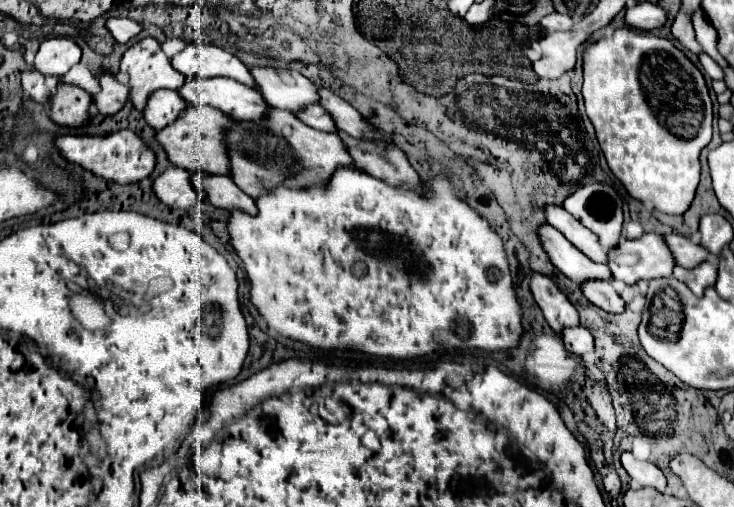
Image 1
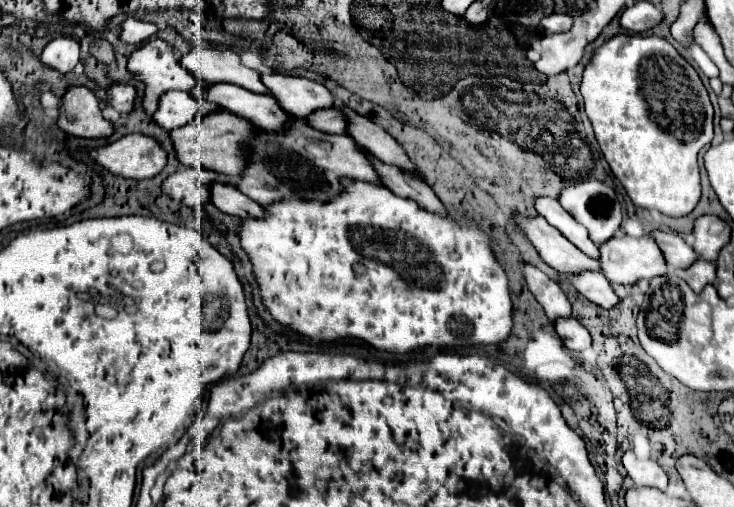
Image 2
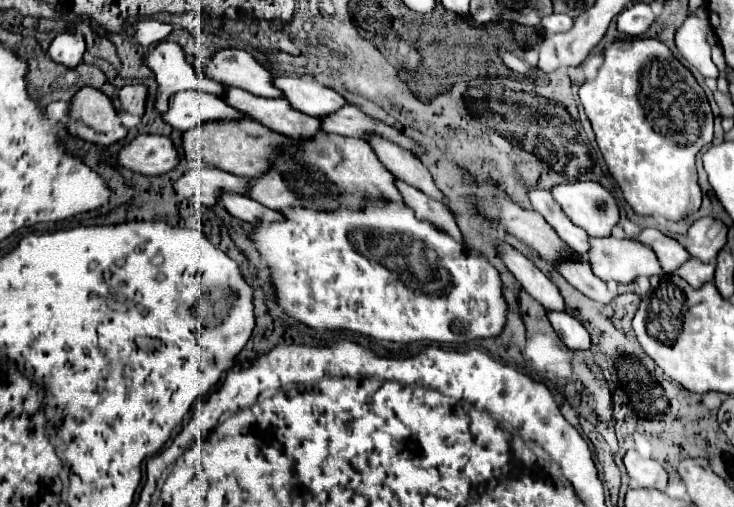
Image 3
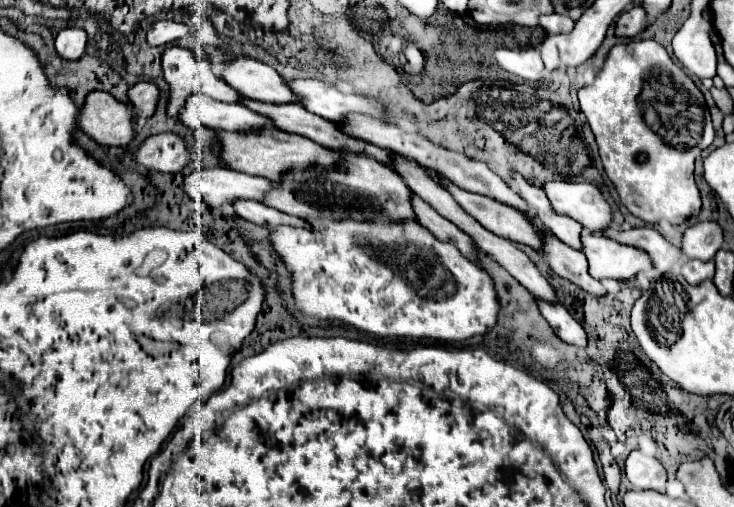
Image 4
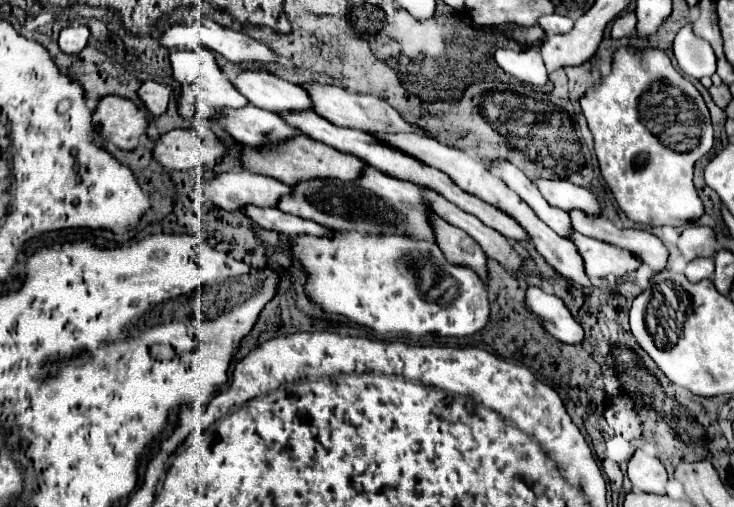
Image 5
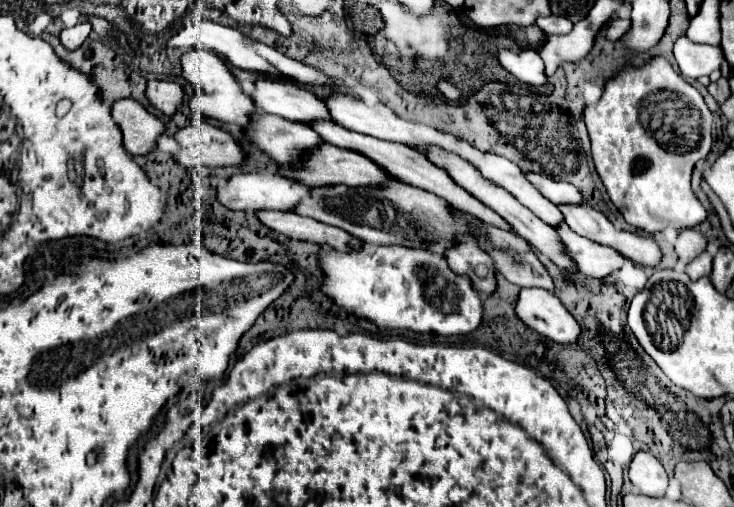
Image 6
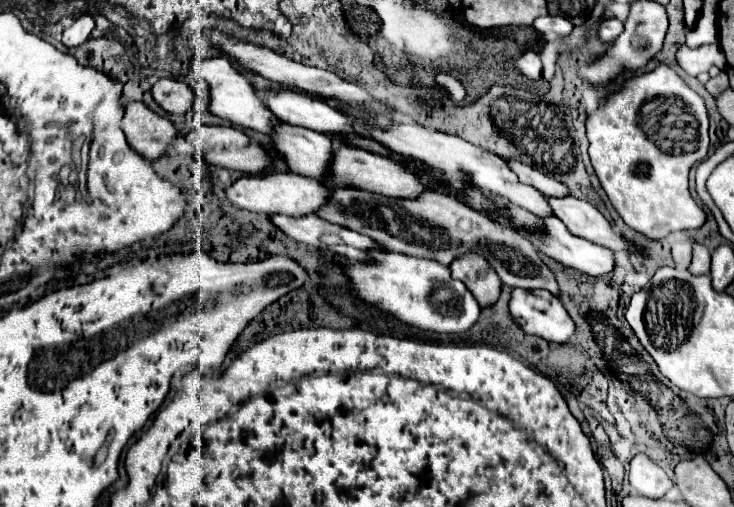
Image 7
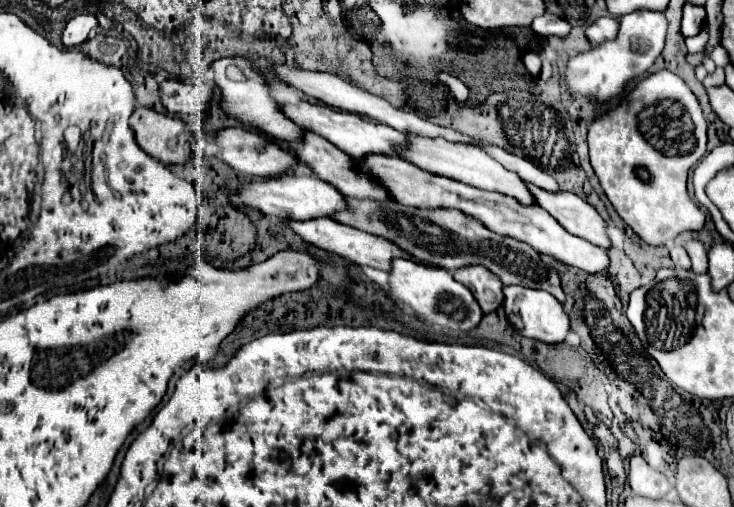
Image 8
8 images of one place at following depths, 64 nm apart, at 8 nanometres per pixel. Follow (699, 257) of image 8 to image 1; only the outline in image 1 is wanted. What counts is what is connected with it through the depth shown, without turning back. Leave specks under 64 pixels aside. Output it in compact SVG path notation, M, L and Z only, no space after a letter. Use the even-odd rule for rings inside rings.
M702 262L700 266L696 266L692 270L676 266L674 278L684 282L700 298L708 286L716 284L716 264L714 262Z

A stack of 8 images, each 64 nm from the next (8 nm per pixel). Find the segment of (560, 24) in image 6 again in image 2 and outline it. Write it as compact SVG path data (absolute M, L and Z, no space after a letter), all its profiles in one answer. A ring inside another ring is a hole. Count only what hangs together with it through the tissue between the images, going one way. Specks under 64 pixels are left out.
M550 14L542 18L542 26L548 32L568 32L572 28L572 18L566 14Z

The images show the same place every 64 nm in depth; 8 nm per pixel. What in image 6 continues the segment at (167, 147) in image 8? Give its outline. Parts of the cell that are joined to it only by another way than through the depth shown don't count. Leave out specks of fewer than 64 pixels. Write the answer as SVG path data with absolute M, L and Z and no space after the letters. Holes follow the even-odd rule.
M116 100L112 104L112 120L122 130L122 144L126 148L126 152L132 156L150 152L156 146L156 138L164 132L164 124L156 116L146 112L136 100Z

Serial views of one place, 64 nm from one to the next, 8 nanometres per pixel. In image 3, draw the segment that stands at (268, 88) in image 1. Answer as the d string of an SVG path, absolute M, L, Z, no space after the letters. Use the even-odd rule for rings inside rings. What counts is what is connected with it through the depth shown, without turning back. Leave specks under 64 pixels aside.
M276 76L276 88L284 92L284 98L292 104L292 108L316 118L328 116L346 104L346 100L338 92L320 86L314 78L308 76Z

